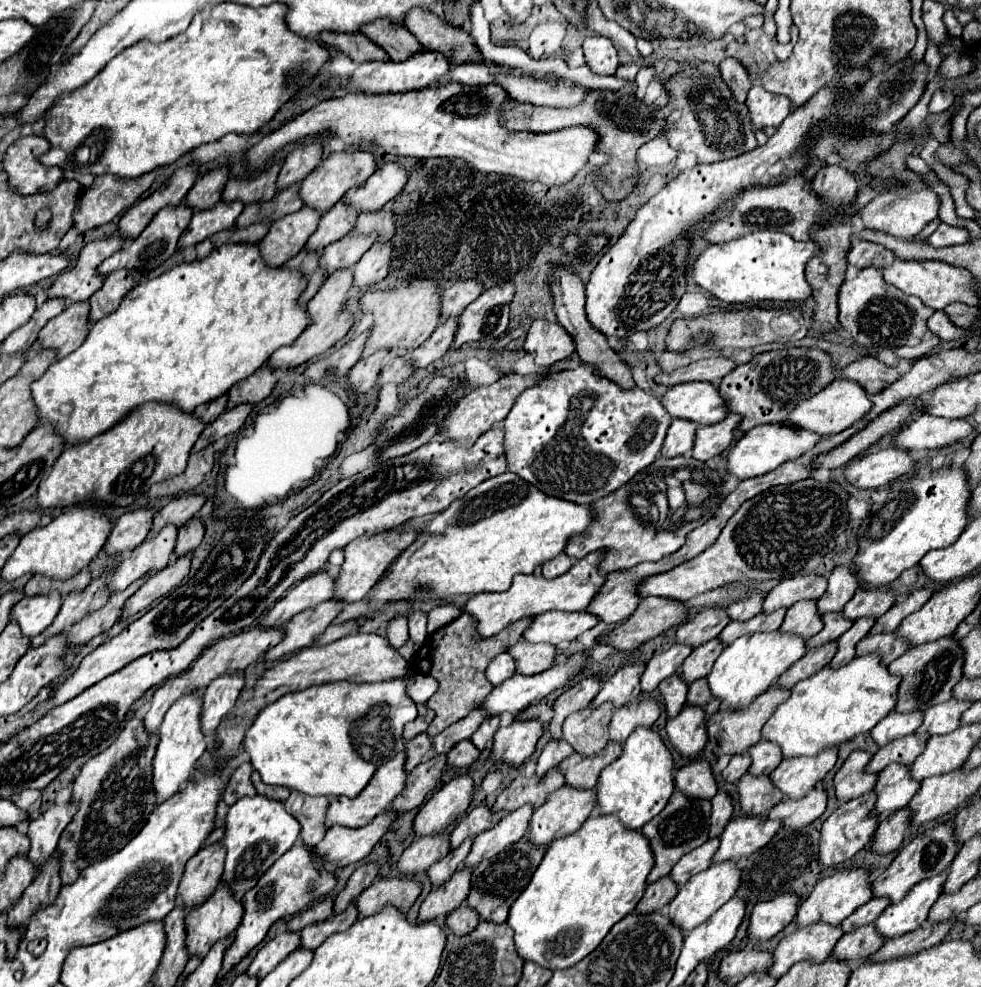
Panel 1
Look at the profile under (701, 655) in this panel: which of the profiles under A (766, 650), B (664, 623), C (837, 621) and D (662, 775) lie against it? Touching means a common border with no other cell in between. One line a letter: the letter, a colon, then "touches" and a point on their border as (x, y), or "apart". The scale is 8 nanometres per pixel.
A: touches (714, 662)
B: apart
C: apart
D: apart

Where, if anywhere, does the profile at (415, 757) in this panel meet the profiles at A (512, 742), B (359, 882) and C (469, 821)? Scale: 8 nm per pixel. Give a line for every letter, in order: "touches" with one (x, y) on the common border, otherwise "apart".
A: apart
B: apart
C: apart

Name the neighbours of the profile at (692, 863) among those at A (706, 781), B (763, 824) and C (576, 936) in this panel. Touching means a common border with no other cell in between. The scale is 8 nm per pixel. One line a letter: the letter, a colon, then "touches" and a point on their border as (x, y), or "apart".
A: apart
B: touches (716, 850)
C: apart

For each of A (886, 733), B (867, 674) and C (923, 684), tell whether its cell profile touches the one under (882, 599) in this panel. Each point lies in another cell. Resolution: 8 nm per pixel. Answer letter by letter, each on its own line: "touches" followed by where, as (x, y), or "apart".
A: apart
B: apart
C: apart

